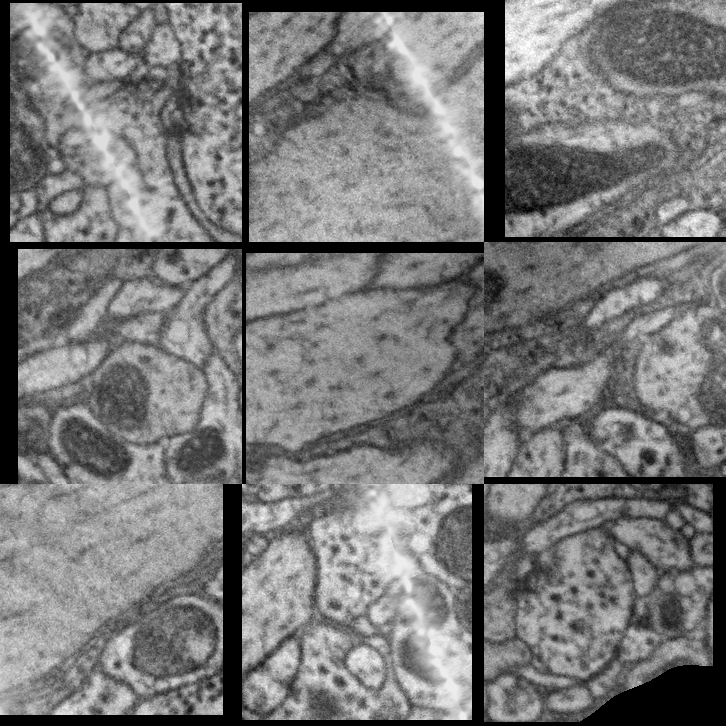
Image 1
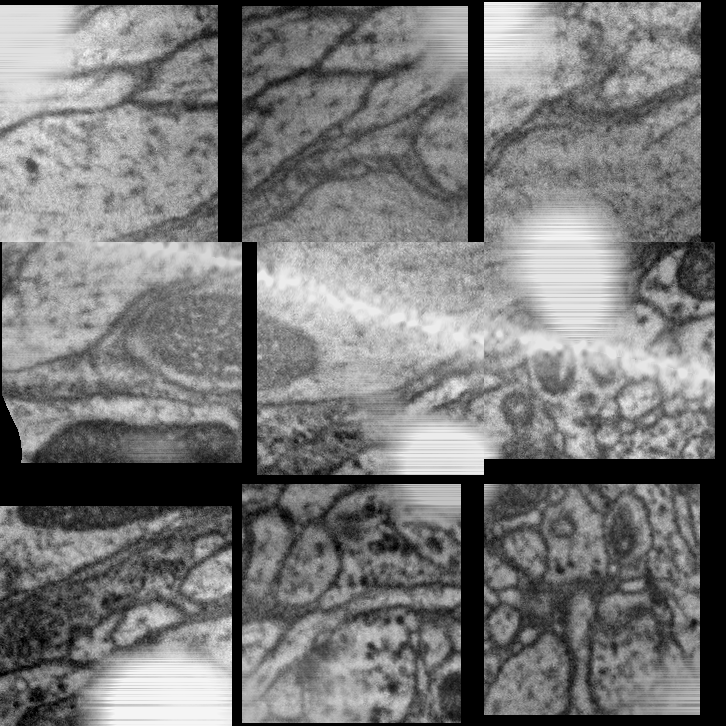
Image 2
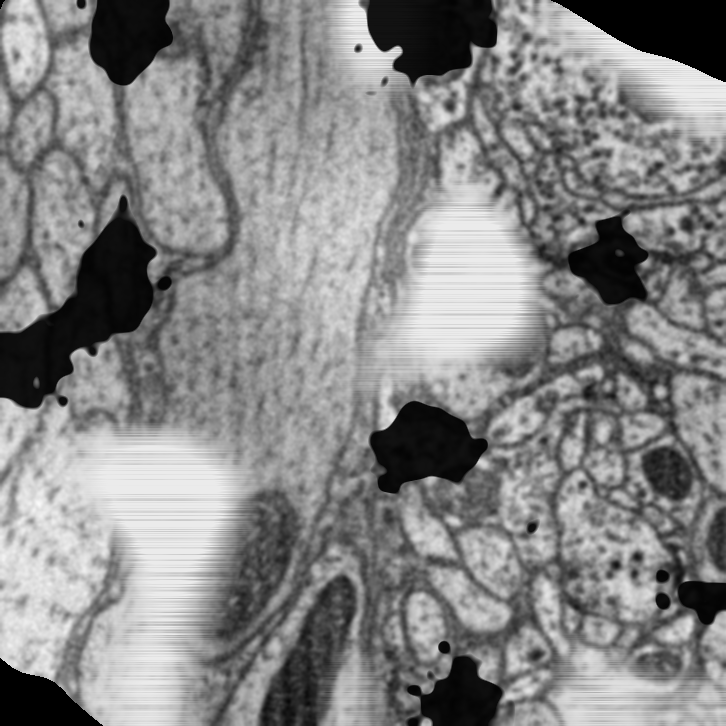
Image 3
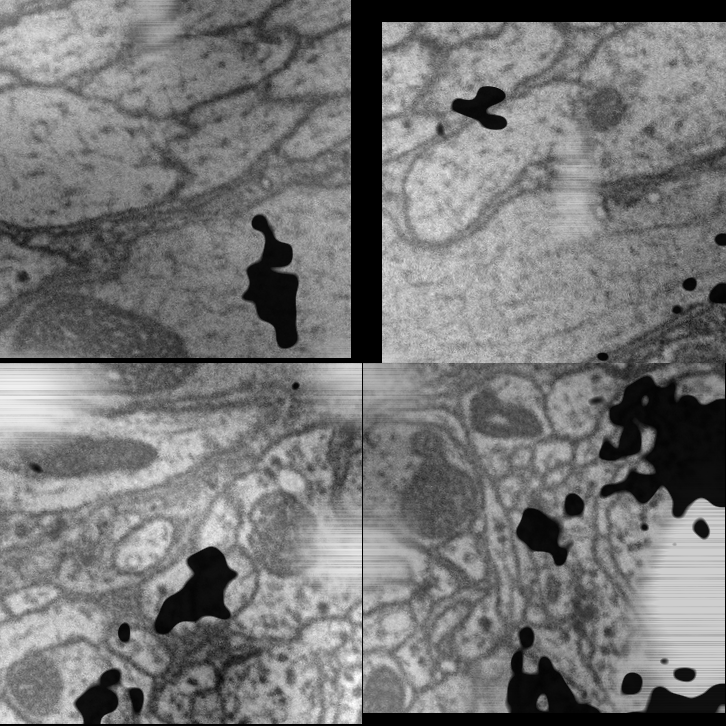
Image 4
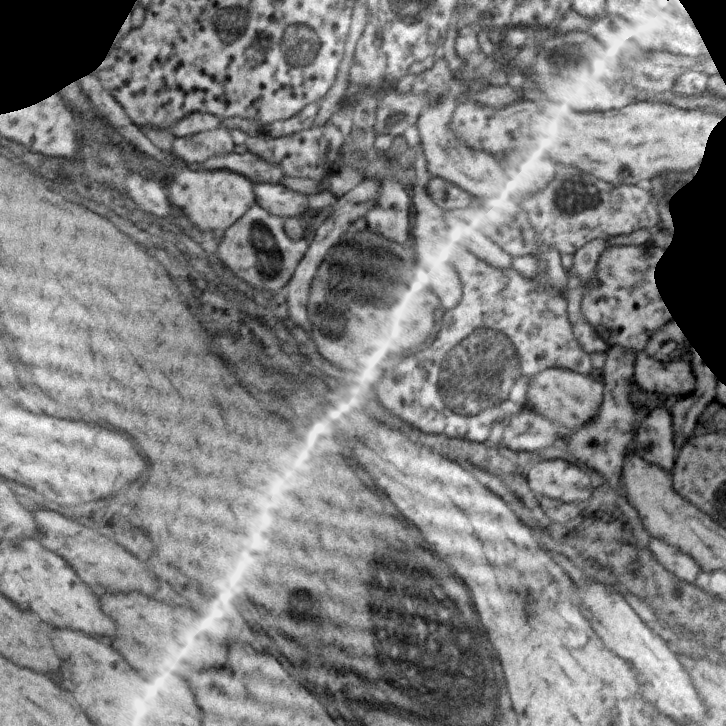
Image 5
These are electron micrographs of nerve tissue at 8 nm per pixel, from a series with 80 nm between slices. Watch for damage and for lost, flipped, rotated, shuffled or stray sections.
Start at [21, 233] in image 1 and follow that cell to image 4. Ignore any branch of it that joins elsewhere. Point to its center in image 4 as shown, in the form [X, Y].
[461, 552]

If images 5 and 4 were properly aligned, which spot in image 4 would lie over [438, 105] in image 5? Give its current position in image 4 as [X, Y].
[541, 648]

